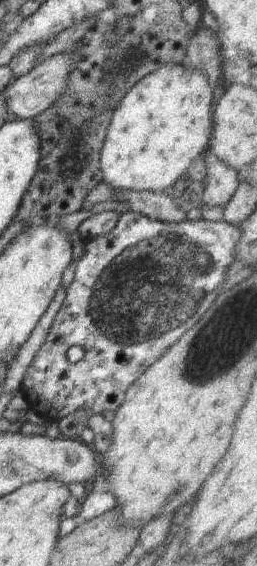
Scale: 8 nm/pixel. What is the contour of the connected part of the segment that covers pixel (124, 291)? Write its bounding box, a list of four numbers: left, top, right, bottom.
[20,211,241,423]

